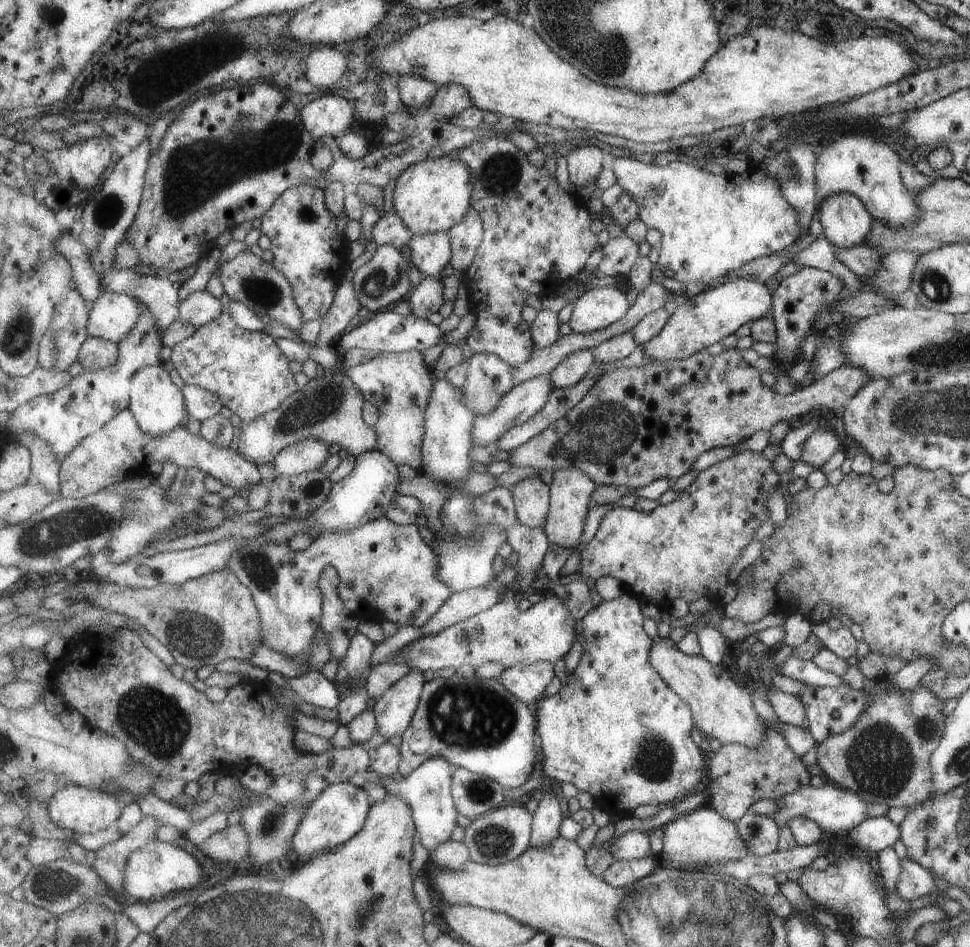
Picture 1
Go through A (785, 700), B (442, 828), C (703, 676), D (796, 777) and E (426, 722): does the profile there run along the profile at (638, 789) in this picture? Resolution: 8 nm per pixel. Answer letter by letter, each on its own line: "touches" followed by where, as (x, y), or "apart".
A: apart
B: apart
C: touches (670, 685)
D: touches (708, 771)
E: touches (536, 718)

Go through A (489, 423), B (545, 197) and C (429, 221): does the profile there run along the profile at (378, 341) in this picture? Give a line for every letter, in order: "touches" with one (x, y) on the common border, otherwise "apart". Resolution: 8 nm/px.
A: apart
B: touches (474, 323)
C: apart

